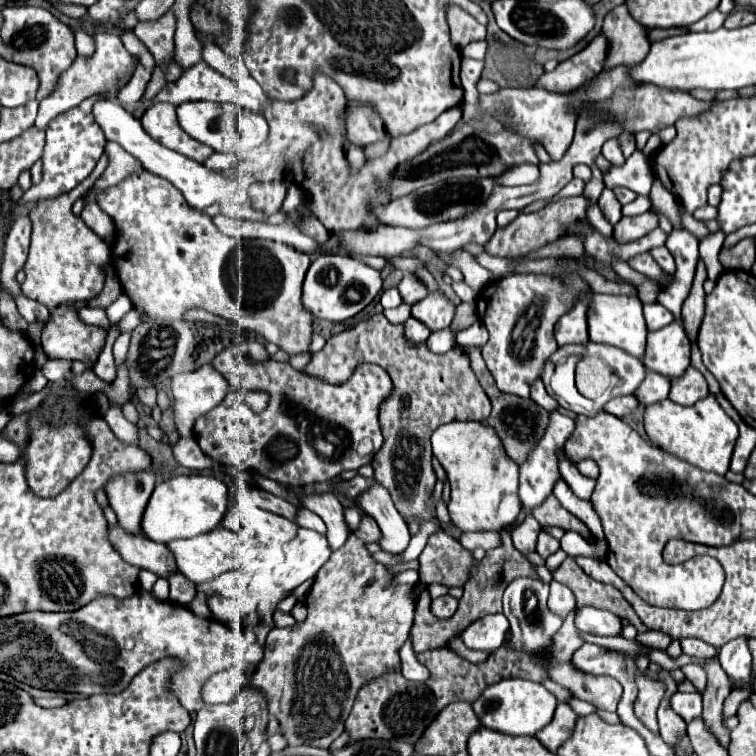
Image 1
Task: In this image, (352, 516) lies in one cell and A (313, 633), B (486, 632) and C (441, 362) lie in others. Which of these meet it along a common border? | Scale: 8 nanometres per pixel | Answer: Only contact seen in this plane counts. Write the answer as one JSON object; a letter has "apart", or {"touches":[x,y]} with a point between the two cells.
{"A":{"touches":[374,521]},"B":"apart","C":{"touches":[392,500]}}

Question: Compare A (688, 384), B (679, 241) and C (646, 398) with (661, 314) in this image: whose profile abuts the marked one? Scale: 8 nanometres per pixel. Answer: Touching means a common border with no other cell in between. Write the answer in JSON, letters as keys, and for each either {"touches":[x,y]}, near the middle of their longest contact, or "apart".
{"A":"apart","B":{"touches":[667,309]},"C":"apart"}

